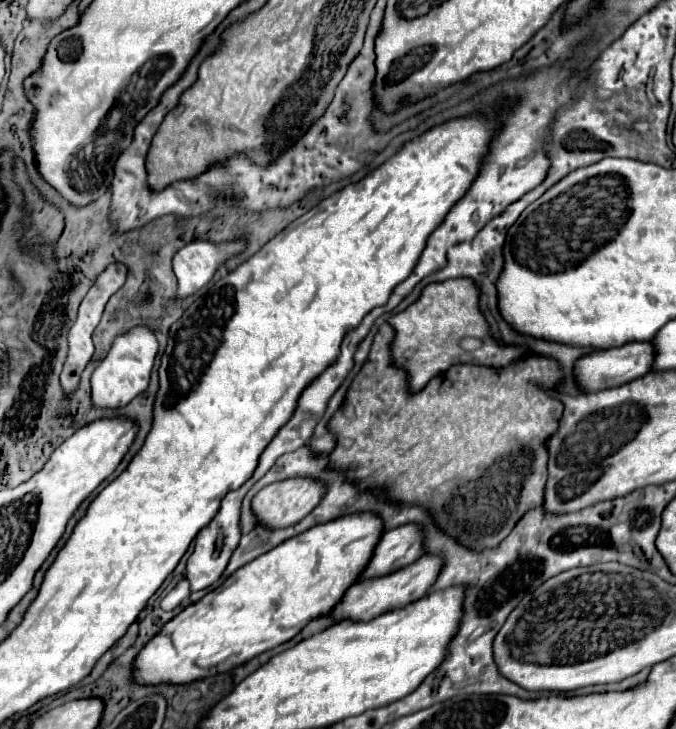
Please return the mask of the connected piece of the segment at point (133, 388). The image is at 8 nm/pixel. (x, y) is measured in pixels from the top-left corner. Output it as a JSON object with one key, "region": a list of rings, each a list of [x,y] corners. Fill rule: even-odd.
{"region":[[[143,324],[131,328],[131,332],[125,332],[123,336],[117,336],[109,354],[105,360],[95,368],[91,376],[91,398],[95,406],[101,408],[121,408],[129,404],[135,396],[147,390],[151,380],[151,370],[155,364],[155,356],[159,352],[159,342],[155,338],[155,332]]]}

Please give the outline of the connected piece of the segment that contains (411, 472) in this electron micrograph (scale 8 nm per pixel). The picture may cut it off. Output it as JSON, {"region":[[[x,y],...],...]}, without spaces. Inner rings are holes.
{"region":[[[387,322],[381,324],[369,358],[363,364],[361,372],[355,376],[345,404],[339,408],[339,412],[331,418],[329,422],[329,430],[335,432],[339,438],[337,448],[331,452],[331,466],[343,468],[347,470],[347,476],[351,480],[357,480],[361,488],[377,488],[383,486],[385,492],[399,500],[401,504],[421,504],[427,506],[433,512],[433,518],[437,520],[439,528],[445,530],[449,536],[455,536],[461,540],[461,544],[473,548],[473,550],[483,550],[483,548],[493,548],[497,546],[505,536],[509,536],[509,532],[515,528],[515,524],[525,516],[527,510],[541,506],[543,504],[543,488],[547,486],[547,462],[549,462],[549,452],[547,452],[547,440],[557,432],[559,428],[559,420],[563,416],[563,402],[549,396],[549,392],[553,388],[559,386],[559,382],[563,380],[563,370],[561,364],[555,358],[545,358],[545,356],[537,356],[537,354],[529,354],[523,360],[507,366],[507,368],[487,368],[487,366],[471,366],[471,364],[459,364],[459,366],[451,366],[447,372],[443,372],[441,376],[435,376],[433,380],[429,380],[429,384],[419,390],[419,392],[411,392],[409,388],[409,374],[405,368],[395,366],[395,362],[391,360],[391,344],[395,338],[395,330],[393,326],[389,326]]]}

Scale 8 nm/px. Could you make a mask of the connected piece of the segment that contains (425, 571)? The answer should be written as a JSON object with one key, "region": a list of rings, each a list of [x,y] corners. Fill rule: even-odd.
{"region":[[[425,554],[419,560],[415,560],[415,564],[409,564],[401,570],[357,582],[347,590],[343,600],[333,608],[333,616],[341,620],[371,620],[391,608],[401,608],[413,600],[423,598],[429,592],[429,588],[435,584],[435,580],[439,578],[441,568],[443,568],[443,556]]]}

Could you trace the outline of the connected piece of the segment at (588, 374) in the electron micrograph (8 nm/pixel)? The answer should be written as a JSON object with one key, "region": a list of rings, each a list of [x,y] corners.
{"region":[[[629,342],[629,344],[617,346],[617,348],[591,352],[575,364],[577,384],[585,392],[599,392],[603,388],[613,388],[613,386],[619,386],[619,384],[627,384],[627,382],[651,372],[653,362],[655,362],[655,354],[657,352],[655,352],[655,346],[651,342]]]}

